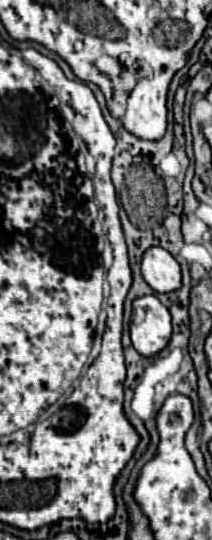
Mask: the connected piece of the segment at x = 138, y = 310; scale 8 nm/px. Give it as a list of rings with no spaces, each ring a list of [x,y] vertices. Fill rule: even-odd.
[[[146,294],[132,302],[130,338],[132,346],[146,358],[158,354],[170,340],[172,324],[168,308],[154,296]]]

